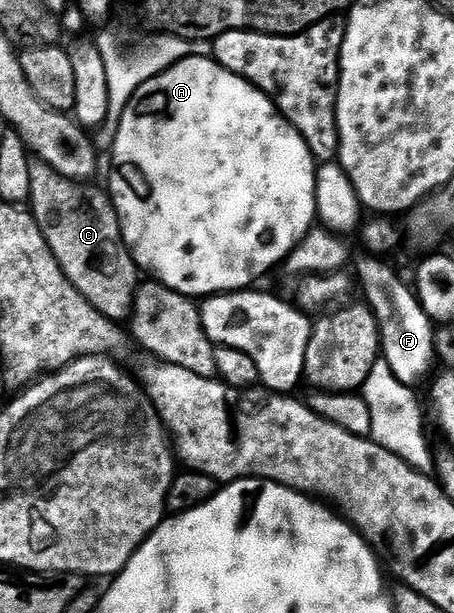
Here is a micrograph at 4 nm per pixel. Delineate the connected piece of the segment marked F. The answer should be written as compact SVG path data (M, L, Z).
M366 255L359 258L355 267L357 275L366 298L366 304L378 320L380 331L380 348L384 361L389 363L390 370L406 385L416 386L417 381L428 371L433 359L437 353L437 333L434 322L428 316L427 312L421 307L419 298L415 291L403 283L399 277L396 268L389 267L382 258L375 255Z

